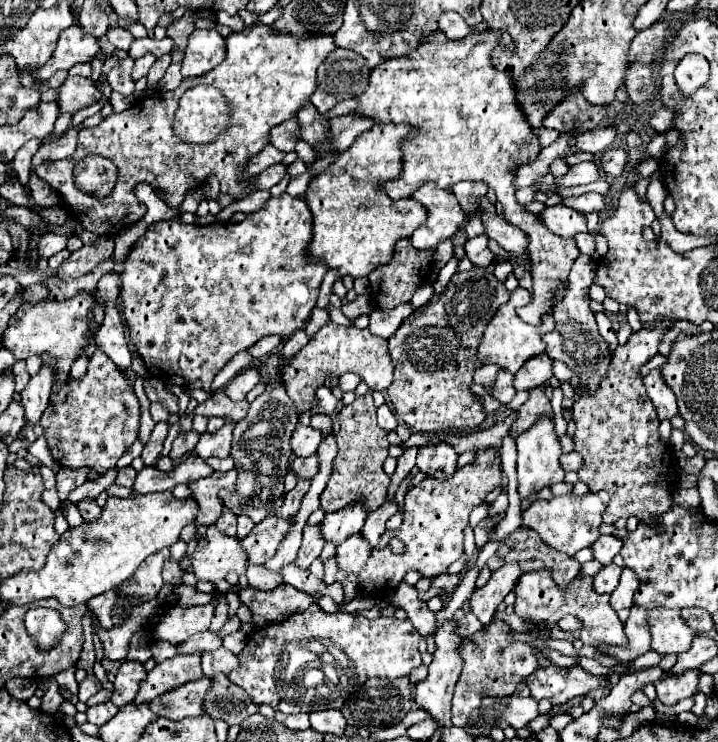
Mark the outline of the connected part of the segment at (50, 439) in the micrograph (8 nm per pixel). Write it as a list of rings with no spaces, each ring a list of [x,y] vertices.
[[[100,350],[94,352],[88,372],[78,380],[66,378],[59,382],[53,355],[45,353],[40,358],[52,369],[53,385],[58,386],[58,391],[50,394],[50,404],[40,420],[52,458],[66,468],[90,466],[104,474],[138,438],[140,404],[134,388],[128,384],[126,374]]]

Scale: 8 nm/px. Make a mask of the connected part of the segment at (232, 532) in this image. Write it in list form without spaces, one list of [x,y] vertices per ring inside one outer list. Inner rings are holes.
[[[224,508],[222,516],[216,522],[216,528],[226,532],[228,536],[236,536],[236,514],[230,508]]]

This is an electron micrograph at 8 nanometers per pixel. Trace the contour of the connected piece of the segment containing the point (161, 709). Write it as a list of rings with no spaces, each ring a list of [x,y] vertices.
[[[202,678],[198,682],[188,682],[186,686],[180,686],[178,690],[172,690],[170,694],[160,696],[158,700],[152,702],[152,710],[158,716],[166,716],[172,720],[182,720],[188,716],[204,716],[204,698],[206,692],[210,690],[212,680]]]

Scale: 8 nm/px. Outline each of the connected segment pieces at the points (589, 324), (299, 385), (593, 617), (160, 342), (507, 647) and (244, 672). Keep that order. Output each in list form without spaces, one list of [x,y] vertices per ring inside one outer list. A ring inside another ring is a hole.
[[[580,254],[580,258],[572,264],[572,270],[570,270],[570,276],[568,276],[568,292],[566,292],[564,300],[554,310],[556,328],[554,328],[554,332],[544,336],[546,354],[554,360],[564,362],[572,372],[574,370],[578,372],[580,386],[584,386],[588,396],[598,392],[600,382],[606,378],[608,366],[612,362],[612,352],[608,350],[608,344],[604,342],[604,338],[600,336],[596,320],[594,320],[592,310],[590,310],[588,300],[586,300],[588,286],[594,282],[596,266],[598,266],[598,262],[590,256],[584,256],[584,254]]]
[[[326,322],[312,338],[310,342],[290,360],[288,370],[284,370],[284,382],[286,382],[286,392],[298,406],[298,412],[306,412],[312,406],[312,396],[314,392],[324,384],[326,376],[330,372],[334,374],[344,374],[344,372],[354,372],[372,390],[386,390],[392,384],[392,360],[388,356],[388,344],[384,338],[372,336],[368,330],[360,330],[356,326],[340,326],[334,322]]]
[[[532,570],[532,572],[524,572],[520,576],[514,592],[516,592],[516,604],[514,604],[516,614],[524,620],[532,620],[532,622],[538,622],[538,624],[544,622],[548,626],[548,632],[550,632],[552,638],[574,642],[576,640],[574,636],[564,634],[558,628],[558,620],[564,614],[576,614],[584,624],[584,628],[578,636],[584,644],[590,644],[590,646],[598,648],[598,646],[622,646],[624,642],[628,642],[626,636],[624,636],[624,624],[620,622],[616,610],[610,606],[608,594],[598,594],[594,590],[594,578],[592,576],[574,578],[574,582],[570,582],[570,586],[566,586],[566,590],[562,592],[554,584],[550,570]]]
[[[282,194],[280,198],[270,198],[264,208],[260,208],[254,214],[246,214],[246,218],[242,222],[212,222],[212,224],[204,224],[204,226],[196,226],[196,224],[182,224],[180,218],[172,218],[172,220],[160,220],[154,222],[152,226],[148,226],[146,234],[142,238],[138,238],[138,242],[134,244],[134,248],[130,250],[130,258],[126,258],[124,264],[124,272],[122,272],[122,288],[120,288],[120,298],[122,298],[122,308],[124,308],[124,316],[126,322],[130,326],[130,336],[134,340],[136,350],[140,352],[148,372],[162,380],[164,384],[178,384],[178,386],[186,386],[192,382],[200,382],[202,390],[210,390],[210,384],[214,380],[214,376],[222,370],[222,366],[240,350],[246,350],[250,346],[254,346],[260,338],[276,334],[282,338],[292,336],[296,330],[302,330],[304,324],[310,318],[312,308],[316,306],[316,298],[318,298],[318,288],[322,284],[322,278],[326,276],[326,264],[320,258],[312,258],[308,254],[310,248],[310,240],[312,240],[312,214],[310,208],[298,200],[292,198],[290,194]]]
[[[492,622],[488,628],[466,638],[466,642],[462,644],[460,654],[464,658],[464,670],[460,674],[460,680],[454,690],[454,700],[452,700],[454,726],[468,724],[468,716],[480,706],[480,698],[484,694],[510,696],[516,692],[516,686],[508,686],[508,684],[518,684],[522,678],[530,676],[538,668],[538,662],[534,658],[534,647],[520,641],[508,640],[506,636],[508,630],[510,626],[506,626],[504,622]]]
[[[312,604],[306,612],[294,614],[284,622],[276,622],[264,628],[254,628],[248,634],[244,650],[238,654],[240,666],[228,674],[230,682],[244,688],[256,704],[268,704],[284,714],[316,712],[324,708],[342,708],[344,700],[354,694],[368,678],[396,680],[408,676],[422,664],[418,642],[422,636],[414,630],[410,620],[398,620],[396,616],[368,620],[360,614],[336,612],[326,614],[318,604]]]

